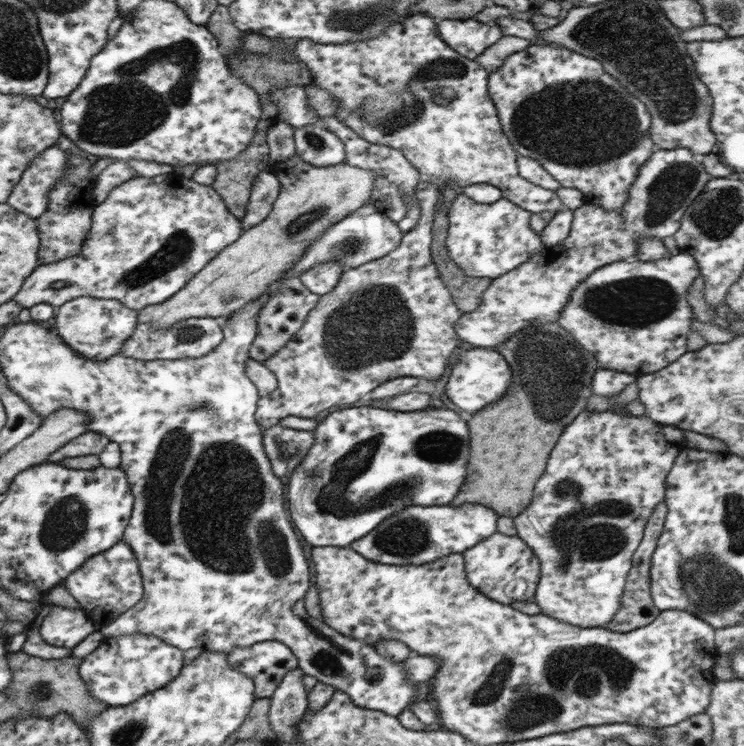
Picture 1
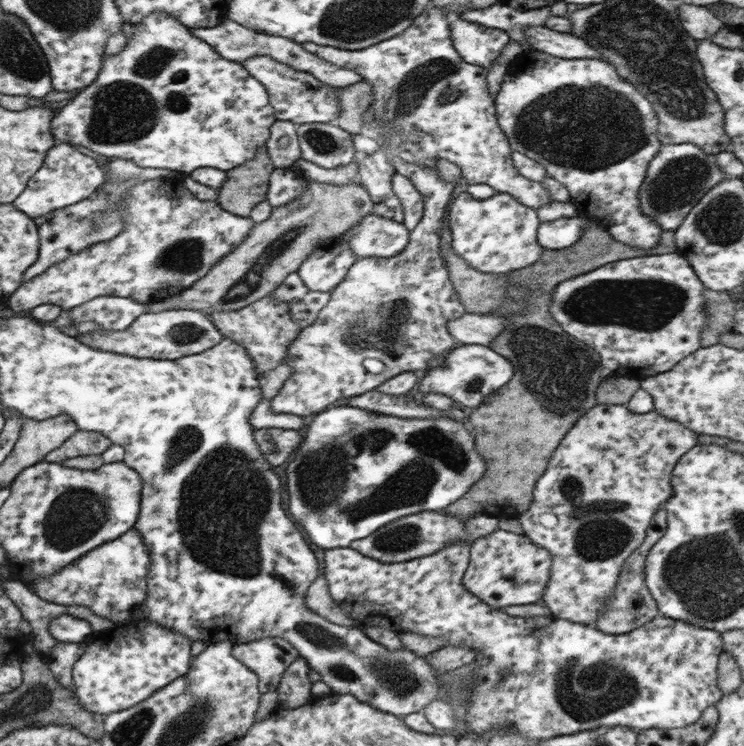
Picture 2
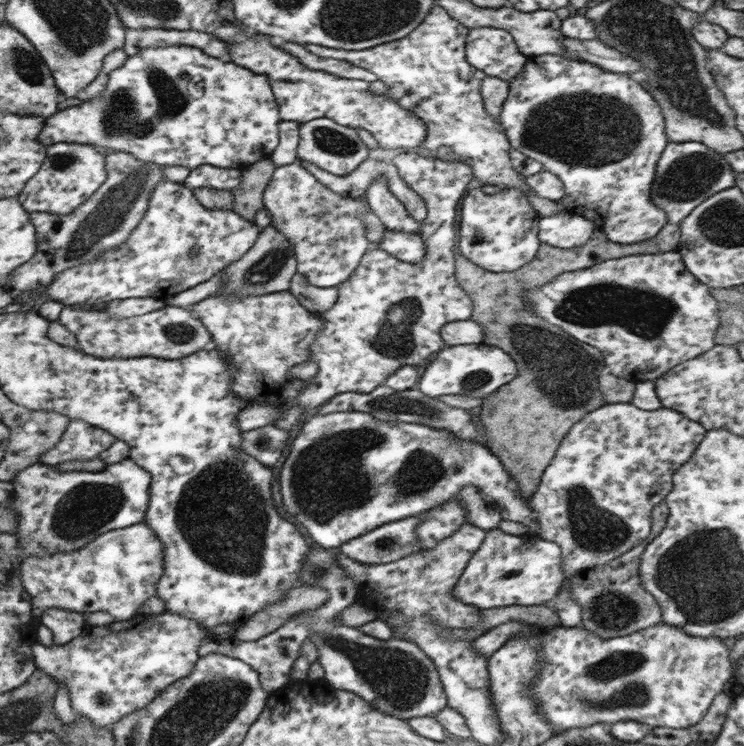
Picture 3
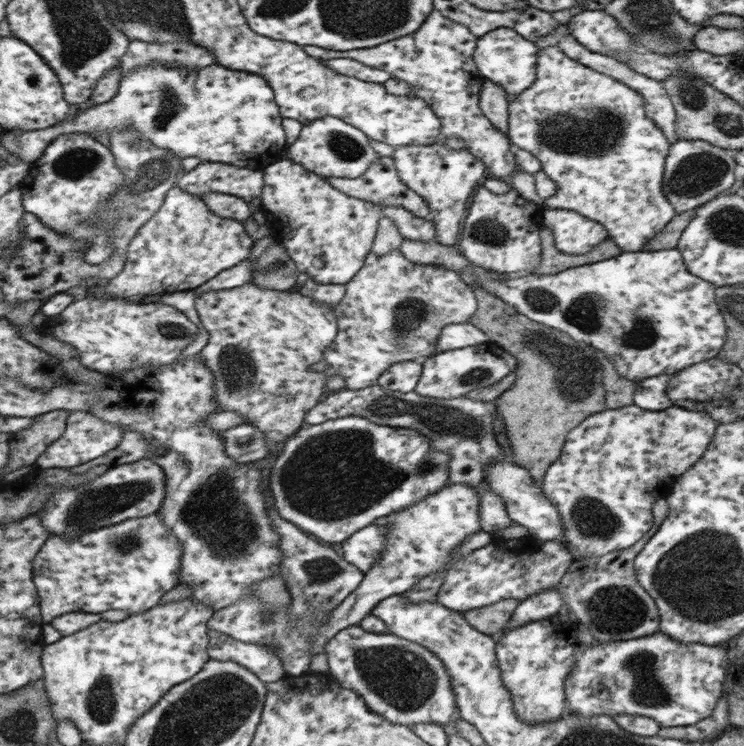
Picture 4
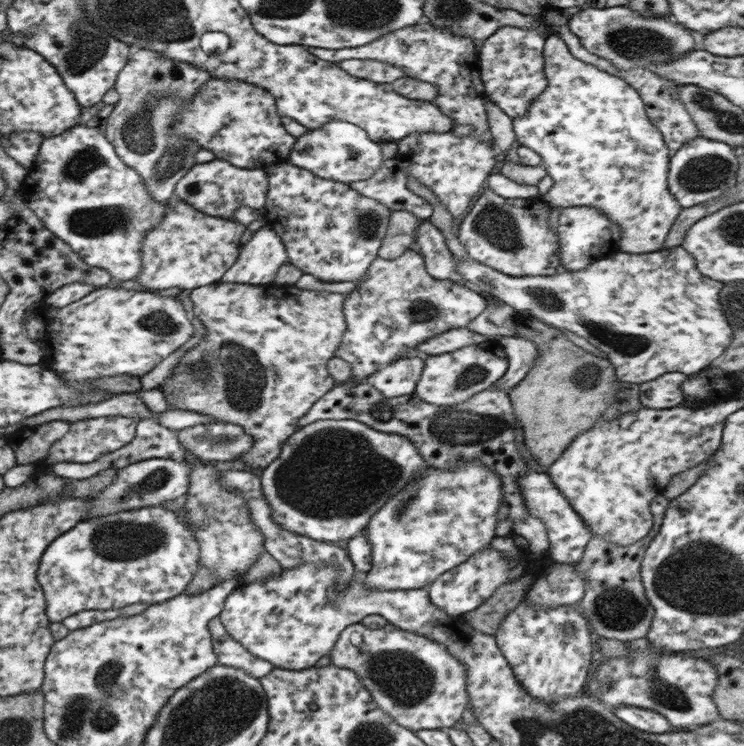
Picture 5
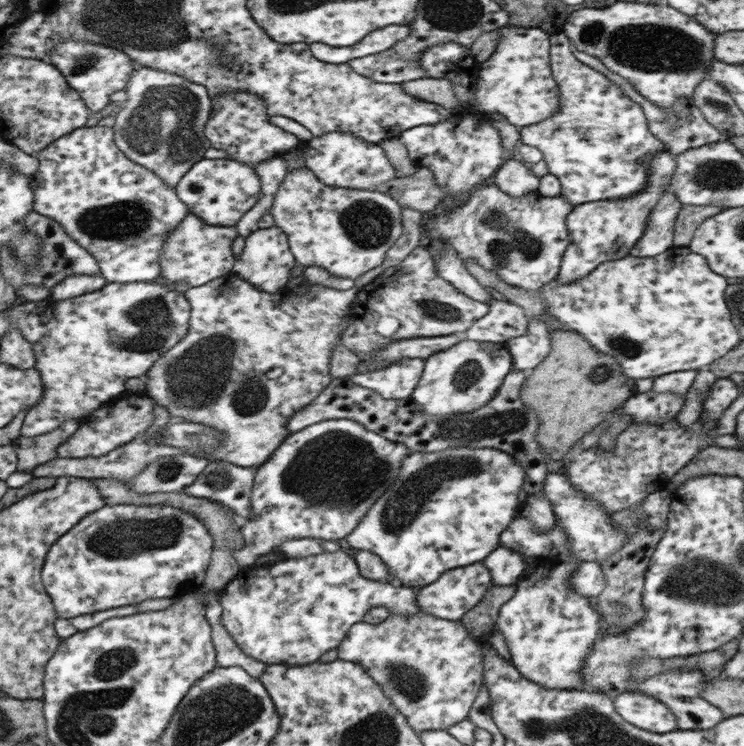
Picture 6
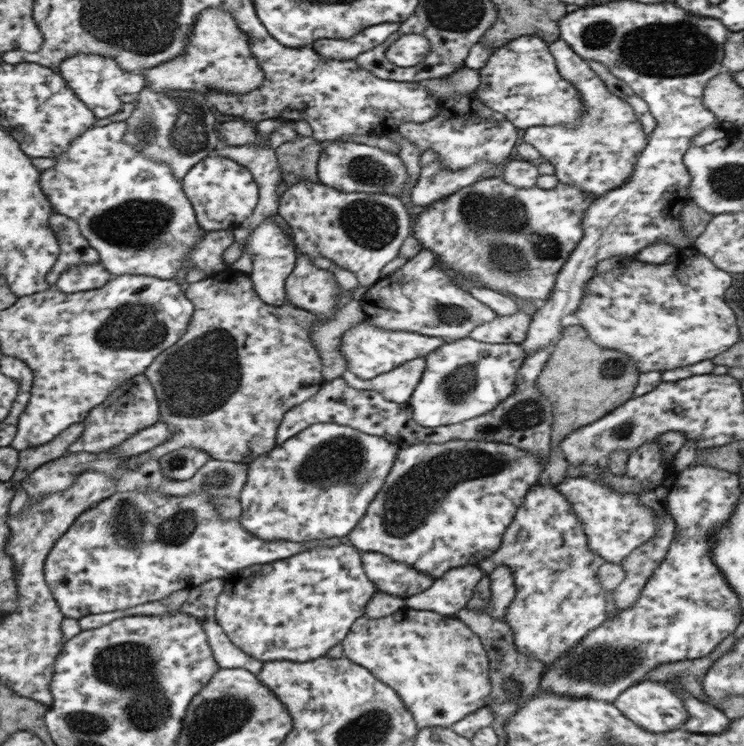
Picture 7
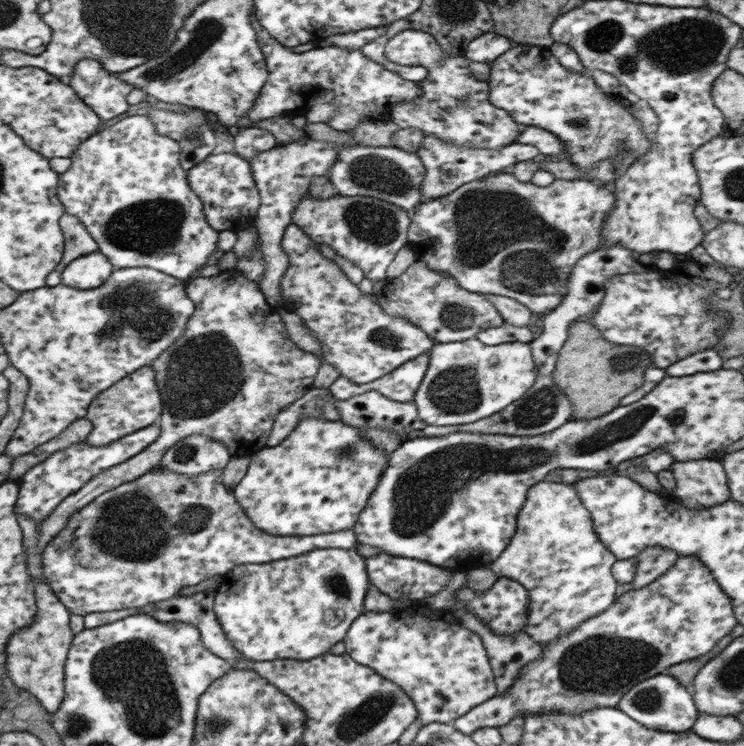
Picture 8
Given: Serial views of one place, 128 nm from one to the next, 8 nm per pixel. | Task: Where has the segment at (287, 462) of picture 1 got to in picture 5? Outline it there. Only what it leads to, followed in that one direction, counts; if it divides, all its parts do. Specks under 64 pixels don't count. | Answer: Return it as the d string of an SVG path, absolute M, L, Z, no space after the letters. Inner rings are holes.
M223 422L196 424L176 431L178 449L219 464L238 461L251 449L251 438L240 426Z

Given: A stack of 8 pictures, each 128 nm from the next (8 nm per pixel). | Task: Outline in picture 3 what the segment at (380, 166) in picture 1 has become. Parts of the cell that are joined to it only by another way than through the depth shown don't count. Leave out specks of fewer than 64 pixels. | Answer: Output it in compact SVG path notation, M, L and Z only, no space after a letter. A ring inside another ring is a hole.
M383 177L370 182L364 197L368 208L385 229L418 234L420 223L415 222L405 207L389 192Z

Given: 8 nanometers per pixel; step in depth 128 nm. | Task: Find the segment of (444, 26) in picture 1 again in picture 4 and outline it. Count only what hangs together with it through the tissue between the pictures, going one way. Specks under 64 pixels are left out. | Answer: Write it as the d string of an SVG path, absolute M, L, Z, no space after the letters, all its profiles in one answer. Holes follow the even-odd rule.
M495 28L487 34L476 37L475 44L472 59L479 74L485 80L503 88L503 92L507 96L507 103L511 100L517 100L515 96L521 96L521 92L527 90L535 80L537 54L540 50L538 46L525 40L511 28Z

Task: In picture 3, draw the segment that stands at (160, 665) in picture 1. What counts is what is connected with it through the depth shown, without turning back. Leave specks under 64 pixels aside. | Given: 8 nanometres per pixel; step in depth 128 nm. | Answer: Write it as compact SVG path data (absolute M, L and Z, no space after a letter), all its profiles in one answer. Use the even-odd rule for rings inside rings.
M164 611L159 614L140 613L127 620L114 620L111 624L87 626L81 635L65 644L35 644L34 664L39 664L39 668L50 676L57 688L65 687L68 690L71 708L78 716L89 719L94 727L109 729L123 716L145 707L166 686L187 676L200 657L198 648L206 634L207 631L190 618Z

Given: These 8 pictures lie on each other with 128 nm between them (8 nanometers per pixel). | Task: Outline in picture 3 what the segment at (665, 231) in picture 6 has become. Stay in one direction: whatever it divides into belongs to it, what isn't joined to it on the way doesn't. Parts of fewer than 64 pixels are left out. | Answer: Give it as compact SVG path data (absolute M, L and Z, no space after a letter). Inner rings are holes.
M553 53L539 56L528 55L526 59L527 62L523 65L522 71L508 82L507 98L501 103L501 110L497 118L497 121L503 127L510 148L520 152L523 156L540 162L543 170L556 176L564 186L564 195L557 202L561 203L565 212L581 215L583 218L590 220L597 232L605 231L607 240L617 244L628 245L657 236L660 231L664 230L667 222L665 213L659 210L649 199L650 186L651 181L654 179L654 168L657 159L664 149L664 145L668 142L663 131L664 118L660 113L658 104L653 101L653 98L646 90L641 88L638 78L627 73L607 72L597 65L568 59Z

